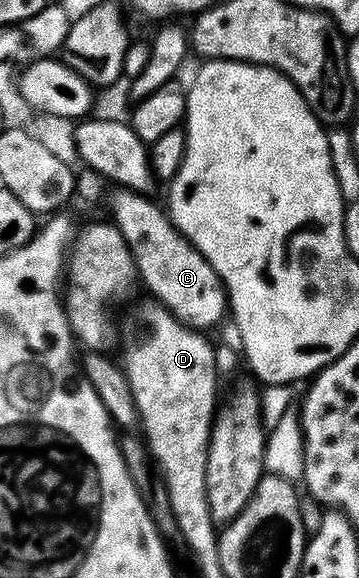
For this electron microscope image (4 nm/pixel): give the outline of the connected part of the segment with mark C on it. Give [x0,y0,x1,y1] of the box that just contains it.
[109,189,226,329]

